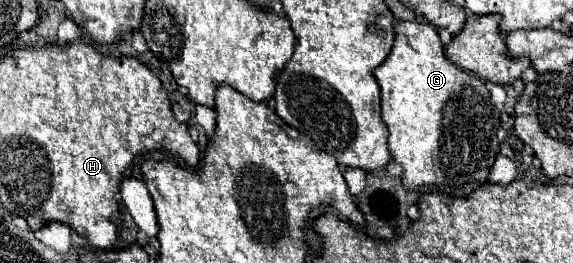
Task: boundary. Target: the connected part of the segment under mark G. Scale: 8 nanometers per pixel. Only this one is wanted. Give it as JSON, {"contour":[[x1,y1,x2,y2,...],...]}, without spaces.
{"contour":[[394,23,394,43,388,59,374,69,374,77,382,95,382,119,388,125,388,147,392,157,402,165,404,187,414,189,422,185,452,187,456,195,466,195,472,189,484,185,490,175,500,141,496,131,500,127,500,111,496,109,490,93,480,77,452,65,444,55,444,43,432,23]]}

